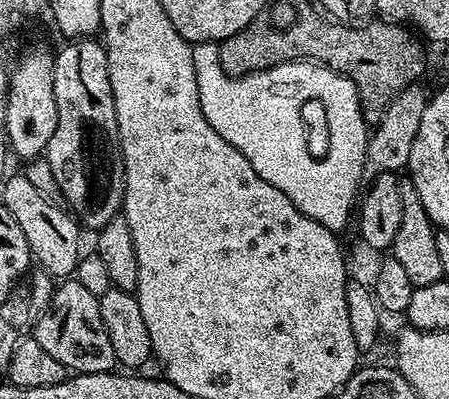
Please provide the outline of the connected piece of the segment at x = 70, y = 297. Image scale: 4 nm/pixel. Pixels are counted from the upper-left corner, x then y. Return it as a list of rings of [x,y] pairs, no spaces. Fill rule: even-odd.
[[[65,279],[54,288],[51,299],[47,307],[39,314],[31,330],[31,335],[43,347],[43,351],[48,351],[59,363],[65,365],[66,370],[74,374],[79,373],[111,373],[114,372],[117,360],[115,351],[111,351],[111,339],[107,339],[107,327],[103,327],[103,315],[99,315],[99,303],[101,299],[91,295],[83,283],[75,279]]]

